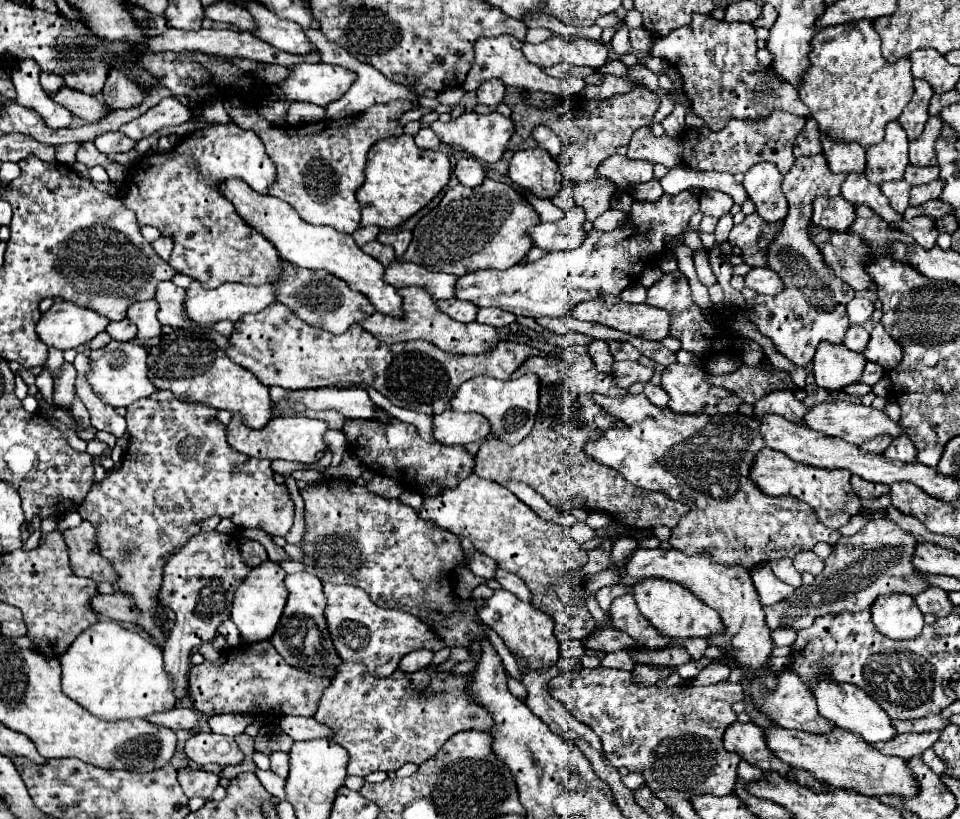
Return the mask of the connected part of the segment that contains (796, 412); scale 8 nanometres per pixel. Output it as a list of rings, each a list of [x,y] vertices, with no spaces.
[[[792,390],[770,392],[754,404],[756,416],[762,416],[766,412],[774,412],[774,414],[780,414],[782,418],[788,418],[790,422],[798,422],[798,424],[800,424],[800,418],[806,414],[806,410],[808,408],[794,396]]]

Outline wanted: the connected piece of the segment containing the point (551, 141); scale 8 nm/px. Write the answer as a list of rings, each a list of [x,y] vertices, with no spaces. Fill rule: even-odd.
[[[542,124],[536,126],[536,130],[532,132],[532,136],[538,140],[538,144],[542,148],[546,148],[552,156],[558,156],[564,150],[564,144],[560,144],[560,138],[556,136],[556,132],[552,132],[550,128],[544,128]]]

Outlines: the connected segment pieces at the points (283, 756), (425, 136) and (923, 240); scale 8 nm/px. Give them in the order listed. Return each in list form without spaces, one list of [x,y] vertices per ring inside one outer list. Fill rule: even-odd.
[[[286,752],[270,754],[270,770],[282,778],[288,778],[288,754]]]
[[[422,128],[422,130],[414,136],[414,140],[416,140],[416,144],[418,144],[420,148],[430,148],[430,150],[434,150],[434,148],[440,146],[440,138],[432,132],[432,128]]]
[[[916,216],[912,220],[902,220],[902,222],[896,222],[892,224],[896,228],[900,228],[902,232],[910,234],[920,246],[924,246],[926,250],[932,248],[936,244],[936,238],[938,238],[938,232],[936,232],[936,220],[928,218],[928,216]]]

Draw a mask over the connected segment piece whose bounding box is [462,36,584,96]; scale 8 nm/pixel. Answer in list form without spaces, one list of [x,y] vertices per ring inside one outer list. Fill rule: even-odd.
[[[498,36],[498,38],[480,38],[474,44],[474,64],[470,68],[470,74],[466,76],[466,82],[462,84],[462,88],[466,92],[472,92],[480,86],[480,82],[490,80],[490,78],[500,78],[506,86],[512,88],[520,88],[520,90],[540,90],[540,92],[550,92],[556,96],[570,96],[570,94],[578,94],[584,88],[584,80],[582,78],[550,78],[540,66],[530,64],[524,54],[522,54],[522,42],[514,40],[512,36]]]

